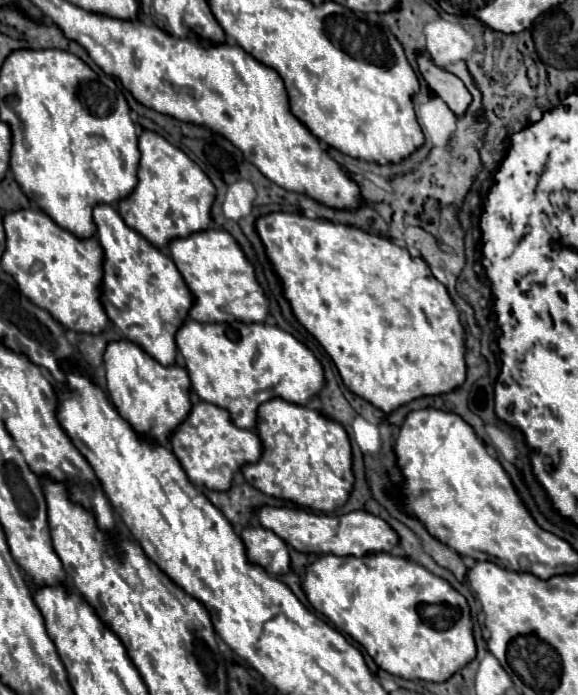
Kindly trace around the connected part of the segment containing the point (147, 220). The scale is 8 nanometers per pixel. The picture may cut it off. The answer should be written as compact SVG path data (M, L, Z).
M143 129L143 133L139 135L139 153L139 183L133 193L121 199L117 205L123 221L155 247L165 247L167 239L187 235L187 231L207 229L211 221L215 187L199 169L199 165L159 133L149 129Z

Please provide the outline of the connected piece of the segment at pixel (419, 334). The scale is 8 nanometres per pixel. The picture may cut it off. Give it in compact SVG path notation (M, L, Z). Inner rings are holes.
M279 211L279 213L263 215L263 217L259 217L255 221L255 229L257 229L257 233L259 233L259 237L261 237L263 245L265 245L265 253L269 257L271 265L273 265L275 275L281 279L283 295L289 301L295 319L323 345L323 349L329 353L335 367L339 369L339 375L341 375L345 387L351 393L367 399L377 409L381 409L385 413L391 413L393 409L397 409L403 403L409 403L409 401L413 401L417 397L423 397L423 395L439 395L439 393L453 391L455 387L459 387L465 381L465 347L463 347L463 325L459 321L459 311L453 305L445 285L441 285L433 277L429 265L421 257L411 257L407 249L391 243L385 237L367 233L367 231L363 231L359 227L331 223L331 221L317 221L317 219L309 219L305 215L299 215L299 213Z

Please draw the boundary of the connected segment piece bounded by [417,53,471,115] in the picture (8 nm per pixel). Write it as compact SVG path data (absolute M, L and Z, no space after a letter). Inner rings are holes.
M417 53L417 65L419 65L423 79L433 89L433 93L437 93L451 107L451 111L455 115L463 115L463 111L471 103L471 95L465 89L465 85L461 83L461 79L445 69L441 69L439 65L435 65L431 61L431 57L425 53Z

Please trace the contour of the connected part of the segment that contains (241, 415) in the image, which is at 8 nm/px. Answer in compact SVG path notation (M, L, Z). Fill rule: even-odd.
M185 319L175 335L175 341L191 377L191 391L199 399L227 409L231 421L243 429L255 427L257 407L261 403L273 397L281 397L289 403L305 405L323 387L323 367L315 359L315 355L287 331L265 323L199 323L193 319Z

